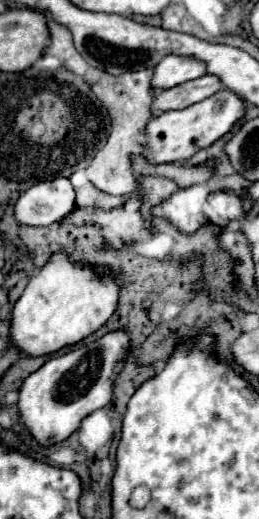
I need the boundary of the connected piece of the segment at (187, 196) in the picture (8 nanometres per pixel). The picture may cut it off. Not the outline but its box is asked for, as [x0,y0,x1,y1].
[151,182,213,234]

